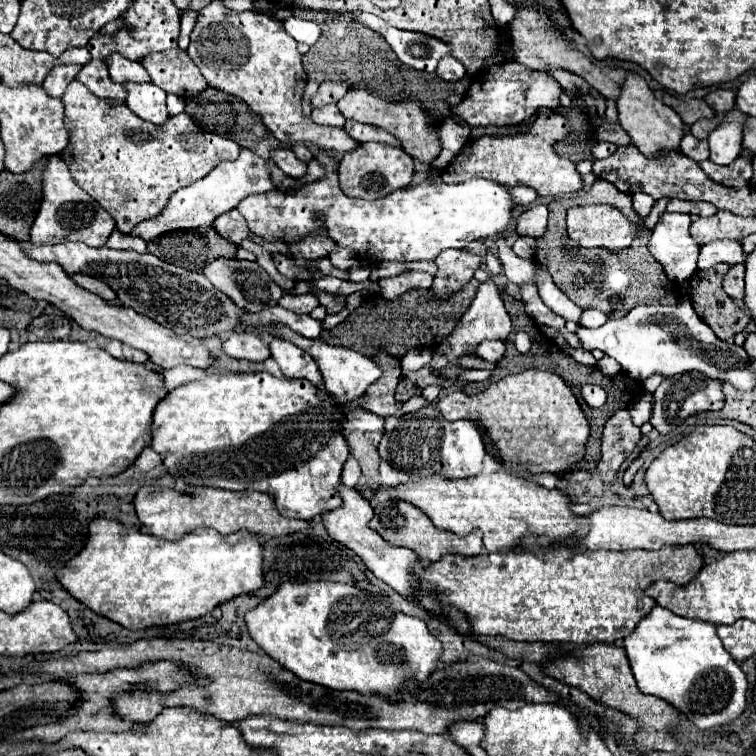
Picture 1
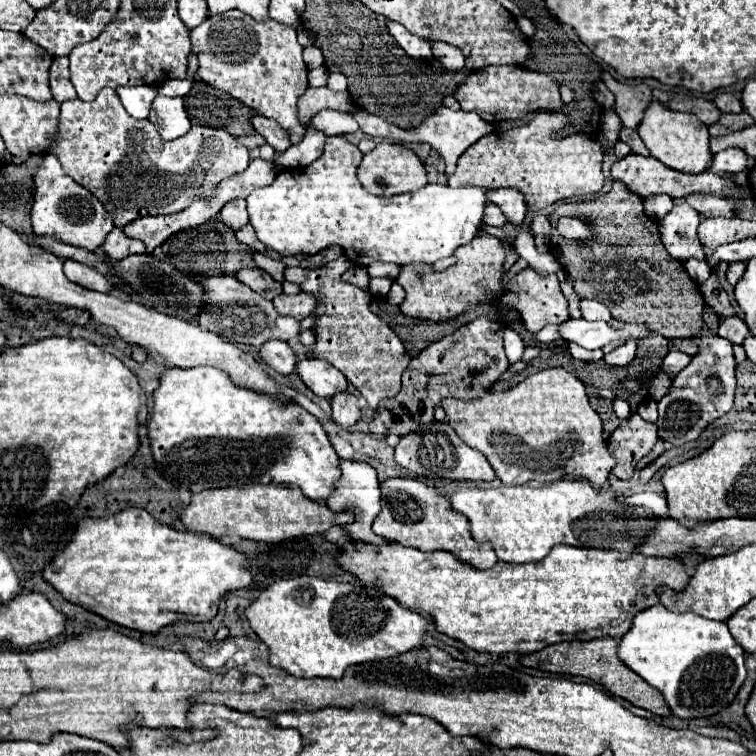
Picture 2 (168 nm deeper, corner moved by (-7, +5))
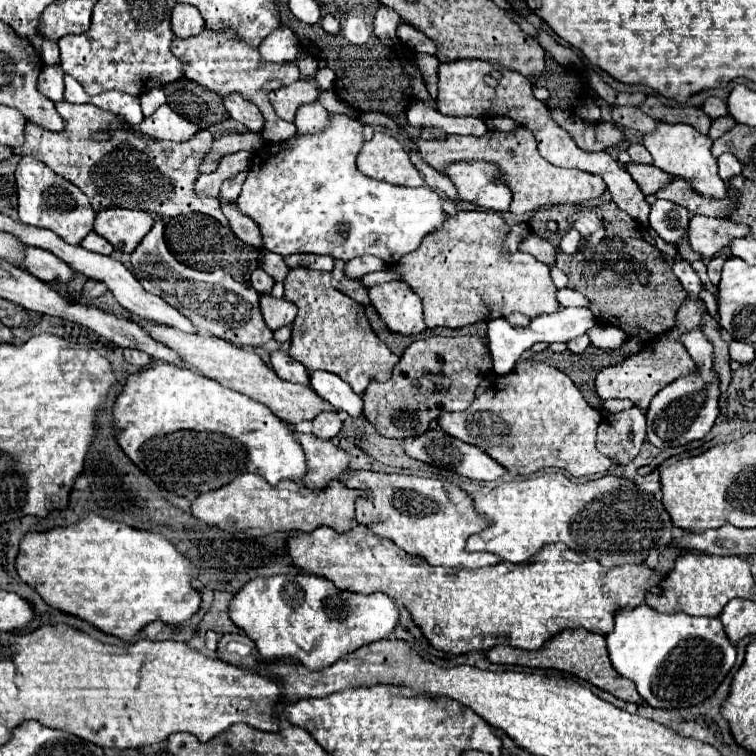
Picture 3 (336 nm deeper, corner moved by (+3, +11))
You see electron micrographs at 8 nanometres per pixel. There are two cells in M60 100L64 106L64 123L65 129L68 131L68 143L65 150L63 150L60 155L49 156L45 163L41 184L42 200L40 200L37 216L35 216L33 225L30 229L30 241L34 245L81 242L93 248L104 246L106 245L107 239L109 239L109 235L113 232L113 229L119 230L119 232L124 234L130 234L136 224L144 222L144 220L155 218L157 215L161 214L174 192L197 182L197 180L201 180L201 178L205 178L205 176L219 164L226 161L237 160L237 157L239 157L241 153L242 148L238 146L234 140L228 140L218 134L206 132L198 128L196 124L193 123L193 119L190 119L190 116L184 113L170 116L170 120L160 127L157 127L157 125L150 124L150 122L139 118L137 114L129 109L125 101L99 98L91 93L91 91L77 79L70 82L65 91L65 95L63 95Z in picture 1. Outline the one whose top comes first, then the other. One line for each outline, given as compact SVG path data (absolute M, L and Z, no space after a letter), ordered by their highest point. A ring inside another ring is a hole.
M77 79L70 82L60 100L68 131L68 143L60 157L73 181L97 200L101 209L115 220L116 230L124 234L130 234L136 224L161 214L174 192L205 178L219 164L237 160L241 153L242 148L234 140L198 128L184 113L170 116L170 120L157 127L139 118L125 101L99 98Z
M60 155L49 156L42 173L42 200L30 229L34 245L81 242L93 248L106 245L109 235L116 229L115 220L97 200L91 198L71 178L69 169Z

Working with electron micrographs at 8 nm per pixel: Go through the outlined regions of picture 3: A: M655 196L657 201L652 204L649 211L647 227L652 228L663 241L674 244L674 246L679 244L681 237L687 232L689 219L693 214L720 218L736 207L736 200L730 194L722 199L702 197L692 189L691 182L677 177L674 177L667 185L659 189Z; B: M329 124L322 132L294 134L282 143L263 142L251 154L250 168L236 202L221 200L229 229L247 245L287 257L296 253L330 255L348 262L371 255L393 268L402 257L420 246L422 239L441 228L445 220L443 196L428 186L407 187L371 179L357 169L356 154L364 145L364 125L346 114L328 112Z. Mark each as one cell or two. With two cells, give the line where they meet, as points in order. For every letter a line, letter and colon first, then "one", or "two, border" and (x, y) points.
A: two, border (657, 199), (664, 198), (676, 202), (691, 215)
B: two, border (236, 202), (237, 207), (257, 225), (262, 248)

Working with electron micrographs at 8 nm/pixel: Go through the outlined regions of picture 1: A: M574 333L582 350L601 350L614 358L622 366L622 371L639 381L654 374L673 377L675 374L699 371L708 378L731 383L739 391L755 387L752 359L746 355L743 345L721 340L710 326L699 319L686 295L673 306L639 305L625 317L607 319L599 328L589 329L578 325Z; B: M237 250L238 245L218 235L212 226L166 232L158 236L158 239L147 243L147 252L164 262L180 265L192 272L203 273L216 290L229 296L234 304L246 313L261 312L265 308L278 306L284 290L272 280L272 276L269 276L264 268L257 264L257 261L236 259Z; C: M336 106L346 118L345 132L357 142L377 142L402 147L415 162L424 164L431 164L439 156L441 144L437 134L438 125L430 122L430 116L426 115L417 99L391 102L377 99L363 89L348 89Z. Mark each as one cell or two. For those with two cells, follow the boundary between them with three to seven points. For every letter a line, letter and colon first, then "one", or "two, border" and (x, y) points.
A: one
B: two, border (235, 259), (218, 257), (209, 262), (201, 270), (202, 272)
C: two, border (346, 119), (355, 119), (363, 123), (376, 125), (396, 137), (401, 146)

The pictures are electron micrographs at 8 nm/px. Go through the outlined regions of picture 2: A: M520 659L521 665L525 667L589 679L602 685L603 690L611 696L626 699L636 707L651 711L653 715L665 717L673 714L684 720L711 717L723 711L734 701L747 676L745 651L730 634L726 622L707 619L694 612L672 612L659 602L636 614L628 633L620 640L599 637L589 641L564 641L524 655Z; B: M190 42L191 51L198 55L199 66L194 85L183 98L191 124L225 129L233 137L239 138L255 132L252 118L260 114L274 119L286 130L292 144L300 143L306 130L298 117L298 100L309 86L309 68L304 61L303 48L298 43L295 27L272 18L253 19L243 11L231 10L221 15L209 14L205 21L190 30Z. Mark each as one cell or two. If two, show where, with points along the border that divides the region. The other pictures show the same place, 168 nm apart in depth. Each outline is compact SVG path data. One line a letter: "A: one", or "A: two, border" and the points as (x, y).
A: two, border (619, 640), (617, 645), (619, 658), (631, 670), (660, 692), (671, 713)
B: two, border (196, 79), (201, 79), (231, 94), (243, 104), (250, 106), (257, 113)

